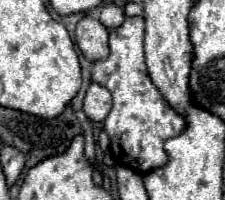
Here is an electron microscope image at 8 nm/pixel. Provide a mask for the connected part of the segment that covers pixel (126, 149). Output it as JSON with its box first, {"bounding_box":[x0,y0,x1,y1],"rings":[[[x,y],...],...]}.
{"bounding_box":[92,17,186,173],"rings":[[[126,17],[124,23],[110,31],[110,55],[106,61],[96,61],[92,81],[104,85],[112,97],[114,107],[104,119],[104,129],[110,137],[110,153],[114,163],[132,167],[138,173],[150,173],[164,167],[168,155],[164,143],[184,131],[186,119],[172,109],[148,77],[144,56],[144,17]]]}

